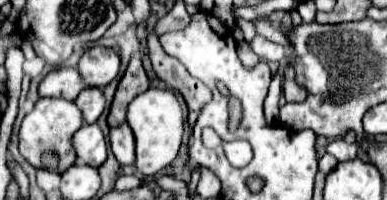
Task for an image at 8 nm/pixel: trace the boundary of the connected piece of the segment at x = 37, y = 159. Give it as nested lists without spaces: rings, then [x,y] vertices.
[[[39,99],[35,103],[35,109],[25,115],[19,131],[19,151],[21,155],[35,167],[35,169],[51,169],[57,173],[63,173],[69,169],[77,153],[73,149],[73,133],[83,125],[83,113],[73,101],[67,99]]]

